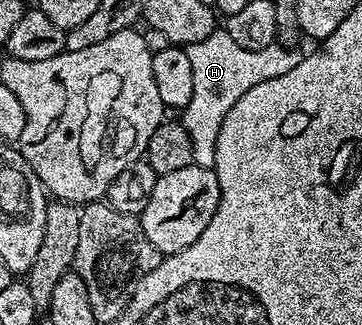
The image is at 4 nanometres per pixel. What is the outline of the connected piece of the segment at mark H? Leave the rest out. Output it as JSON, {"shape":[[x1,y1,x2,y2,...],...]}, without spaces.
{"shape":[[215,29,202,41,189,44,185,50,192,64,194,102,181,108,180,121,184,129,188,129,188,137,192,141,193,166,210,169,216,155,216,137,228,109,232,109,232,105,236,105,236,101,240,101,240,97,252,89,252,85,260,85,260,81,268,81,296,69,300,55,277,41,264,49,244,49,236,45,236,41,232,41,224,29]]}

